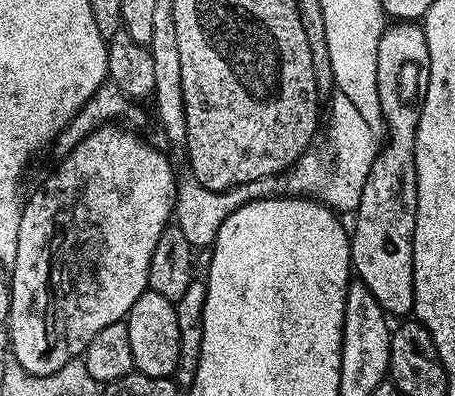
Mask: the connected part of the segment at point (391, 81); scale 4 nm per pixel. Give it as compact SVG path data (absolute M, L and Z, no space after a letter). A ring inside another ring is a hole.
M399 23L403 25L393 25L389 30L382 32L378 39L378 83L379 83L379 107L381 108L381 119L383 122L384 137L383 144L377 150L377 157L371 163L371 171L367 175L367 183L363 187L361 202L355 214L353 229L351 225L351 265L364 282L365 286L375 295L377 304L385 311L390 318L405 319L413 313L413 232L415 231L415 215L417 214L417 172L415 171L415 145L417 139L417 128L421 118L421 105L419 102L423 97L423 70L429 63L429 52L427 51L427 39L424 28L417 23Z

